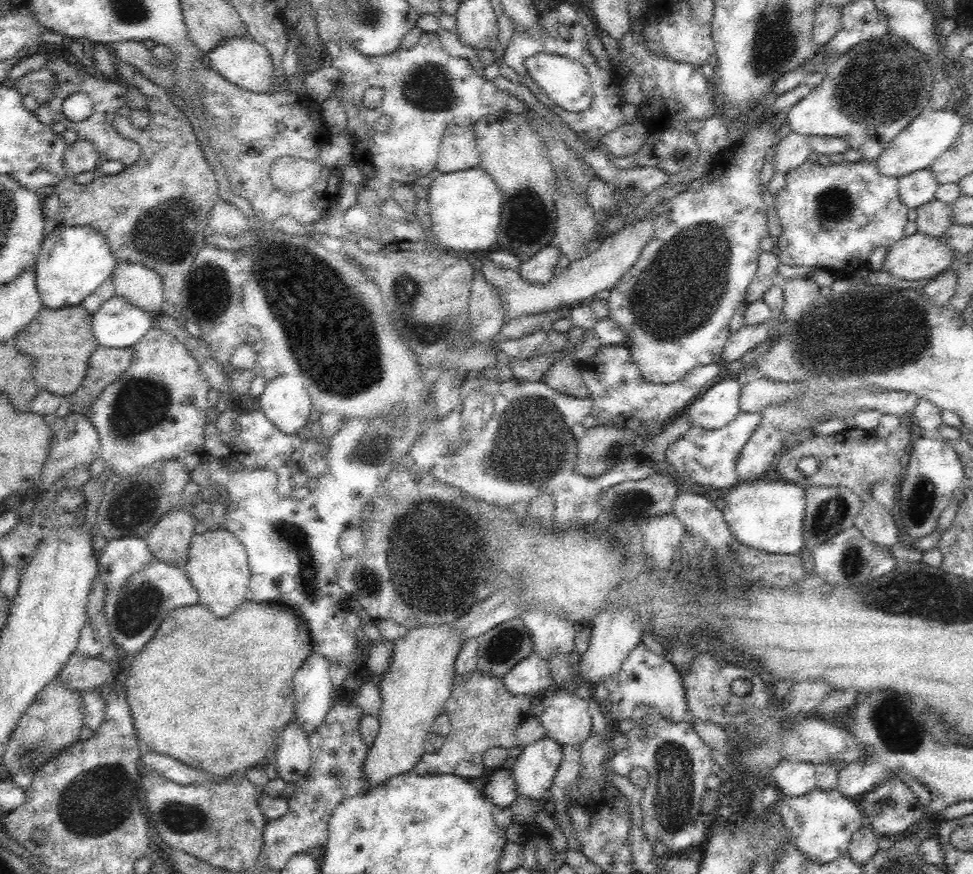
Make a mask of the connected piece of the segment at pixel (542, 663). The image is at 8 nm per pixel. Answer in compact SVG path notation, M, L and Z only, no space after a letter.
M533 651L516 663L501 680L512 694L532 697L543 694L552 684L553 677L546 658Z

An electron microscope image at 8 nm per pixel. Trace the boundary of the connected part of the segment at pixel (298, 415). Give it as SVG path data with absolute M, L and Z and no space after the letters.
M296 374L270 379L259 397L260 410L284 434L300 432L314 411L304 379Z

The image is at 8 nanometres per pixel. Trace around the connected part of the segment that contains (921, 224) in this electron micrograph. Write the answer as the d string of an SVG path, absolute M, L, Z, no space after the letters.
M933 199L915 209L918 213L918 231L933 238L942 237L952 226L952 208L949 204Z

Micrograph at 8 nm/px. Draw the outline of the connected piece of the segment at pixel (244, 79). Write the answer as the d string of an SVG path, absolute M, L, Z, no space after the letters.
M233 36L222 40L216 47L204 54L204 58L208 66L213 68L222 78L252 92L268 92L276 77L274 63L268 49L264 44L252 40L250 37Z

